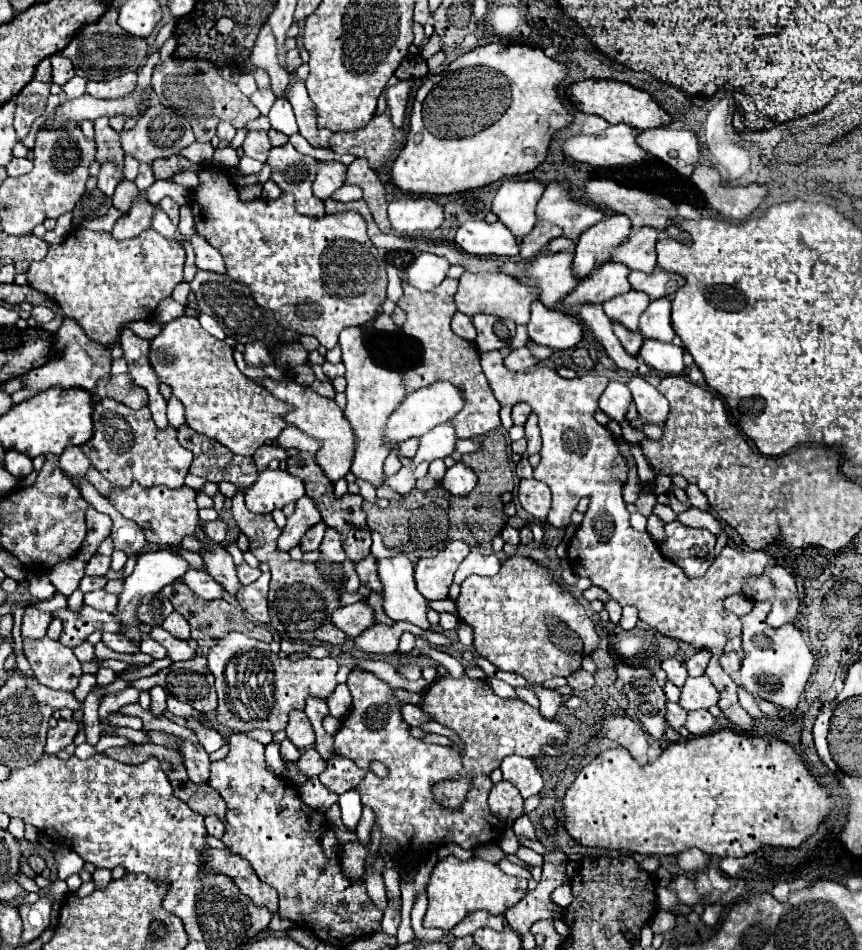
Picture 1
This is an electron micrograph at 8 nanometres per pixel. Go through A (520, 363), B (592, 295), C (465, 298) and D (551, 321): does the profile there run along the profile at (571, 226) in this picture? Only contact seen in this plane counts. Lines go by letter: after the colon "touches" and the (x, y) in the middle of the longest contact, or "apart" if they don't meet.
A: apart
B: apart
C: apart
D: apart

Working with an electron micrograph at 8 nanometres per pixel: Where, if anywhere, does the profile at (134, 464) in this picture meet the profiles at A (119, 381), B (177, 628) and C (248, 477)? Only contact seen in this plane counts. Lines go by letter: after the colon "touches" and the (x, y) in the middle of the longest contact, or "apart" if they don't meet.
A: touches (120, 402)
B: apart
C: touches (185, 448)

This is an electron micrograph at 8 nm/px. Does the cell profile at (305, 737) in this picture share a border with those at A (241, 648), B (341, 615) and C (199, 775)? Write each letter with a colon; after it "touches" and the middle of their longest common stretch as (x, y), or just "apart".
A: touches (290, 714)
B: apart
C: apart

